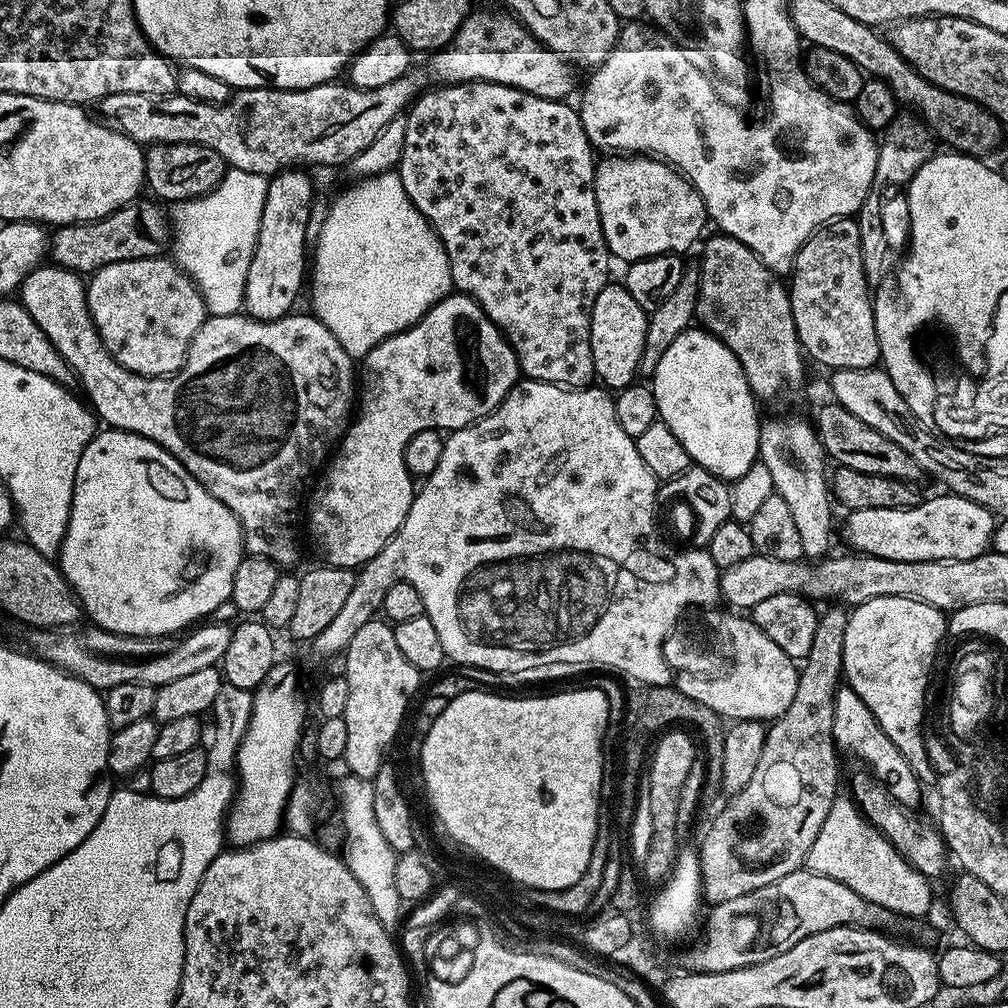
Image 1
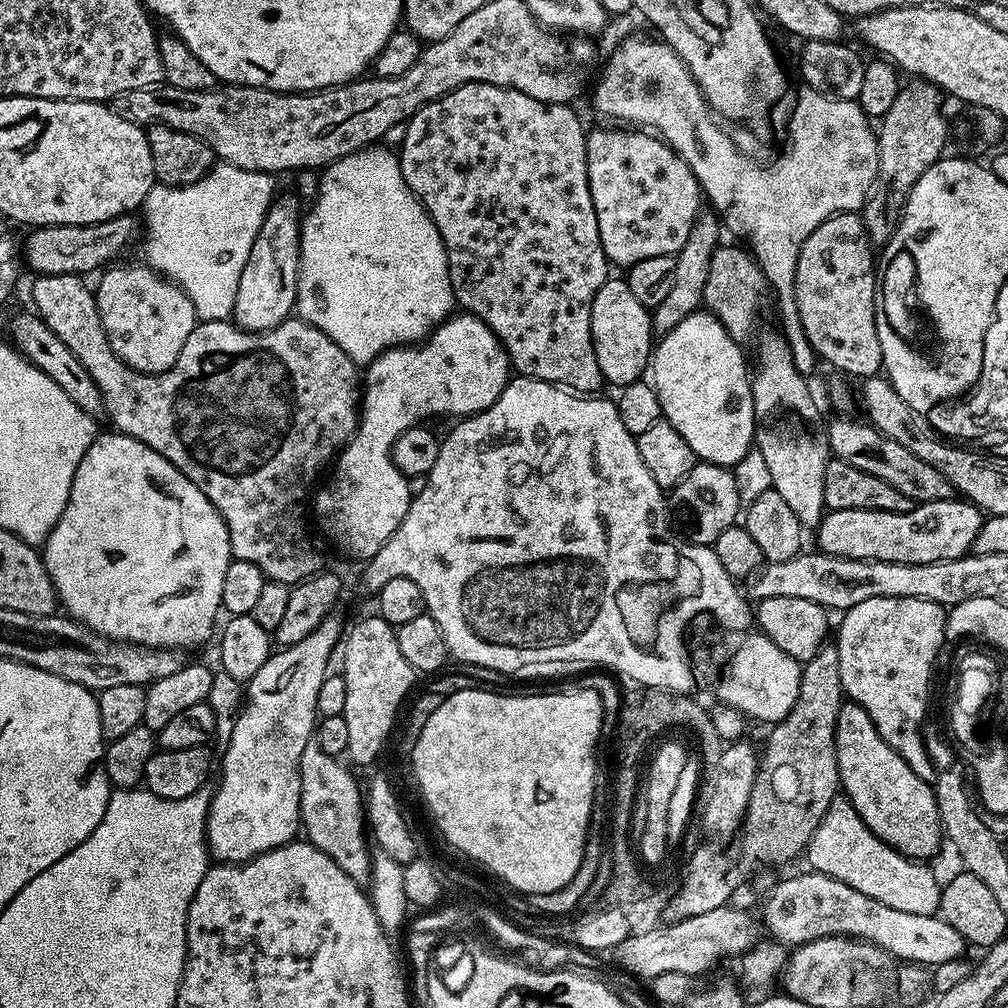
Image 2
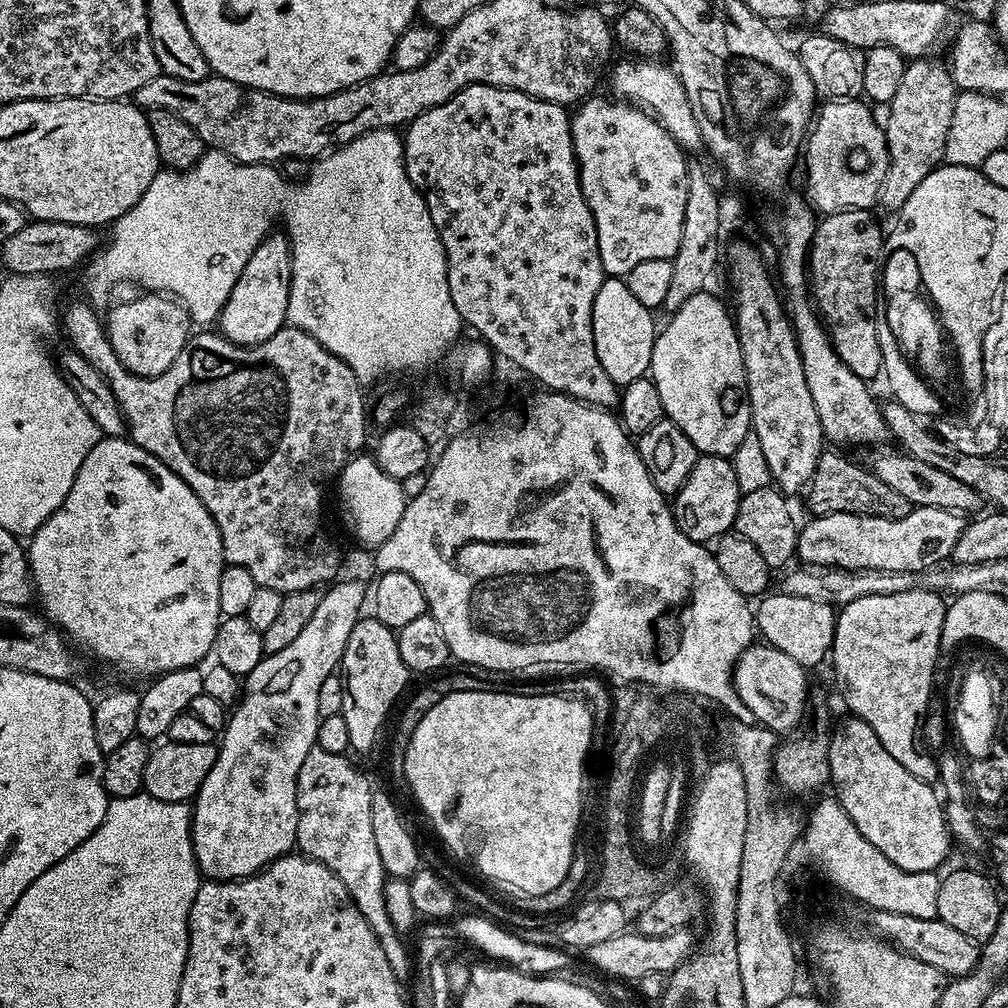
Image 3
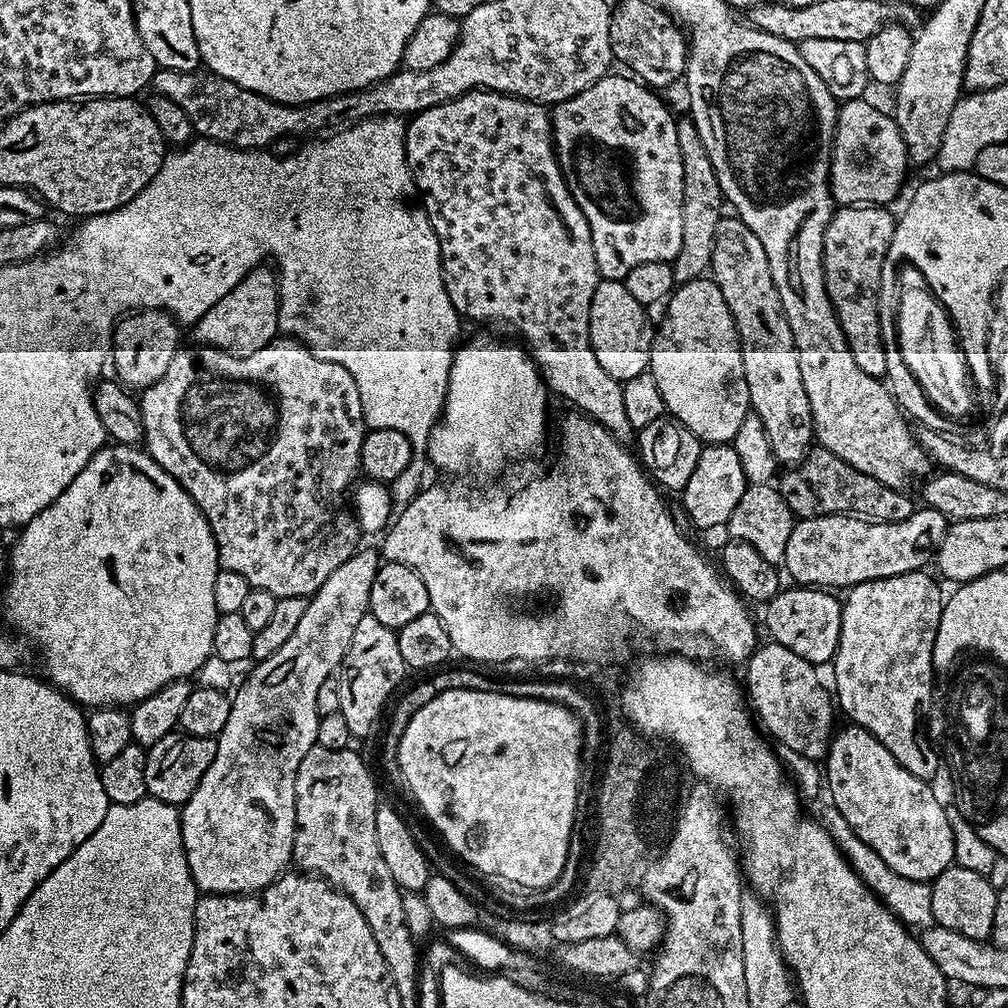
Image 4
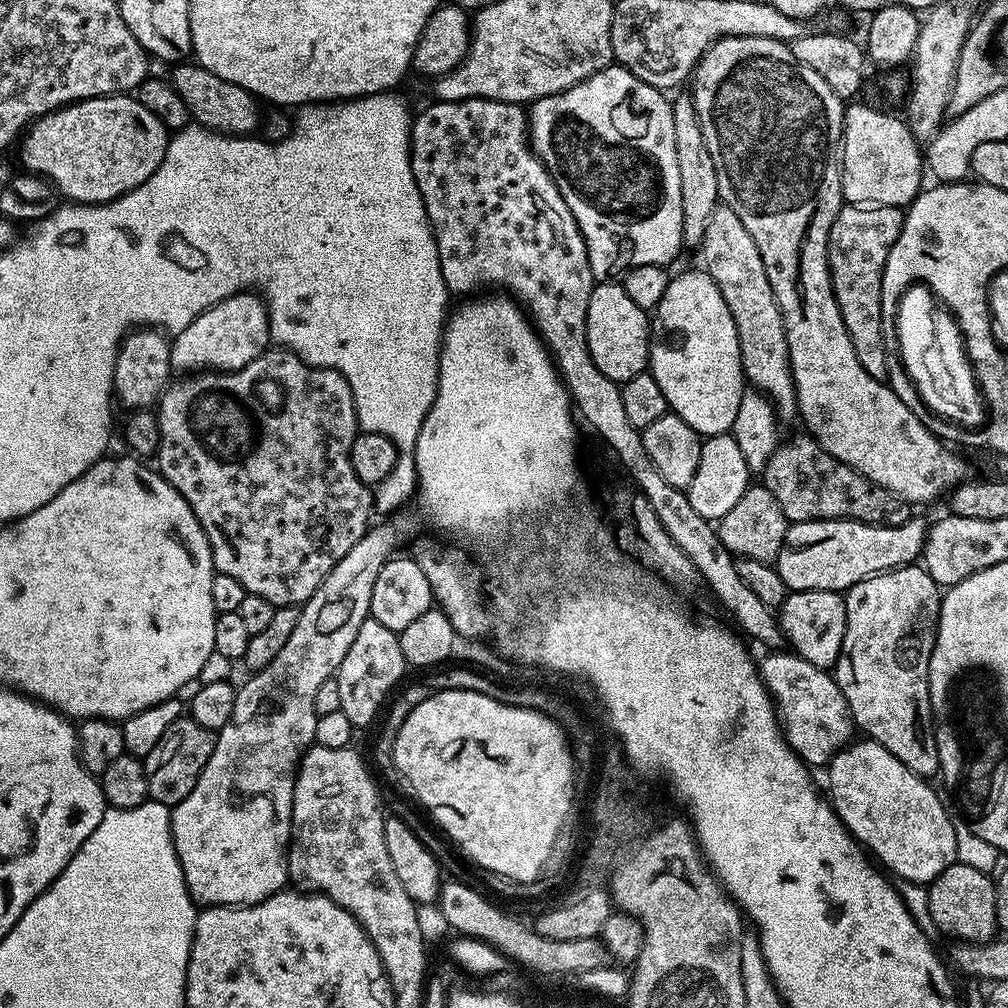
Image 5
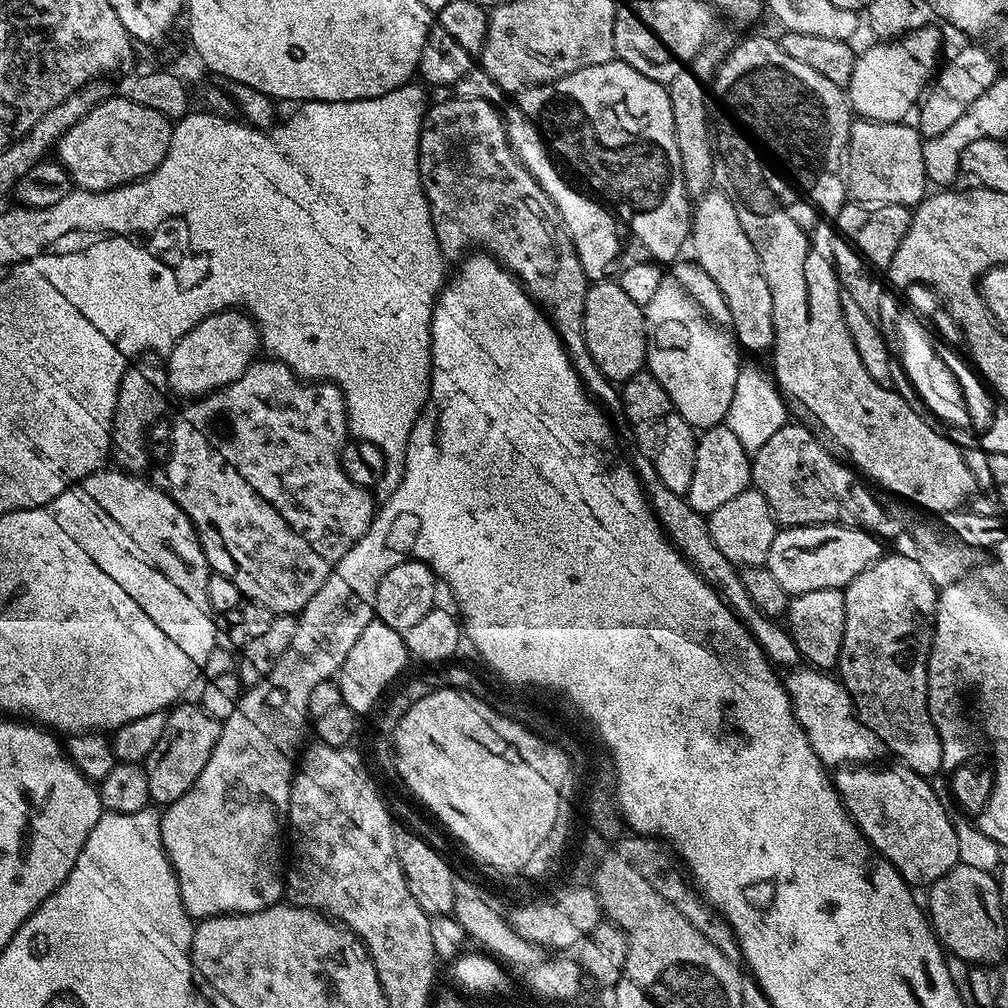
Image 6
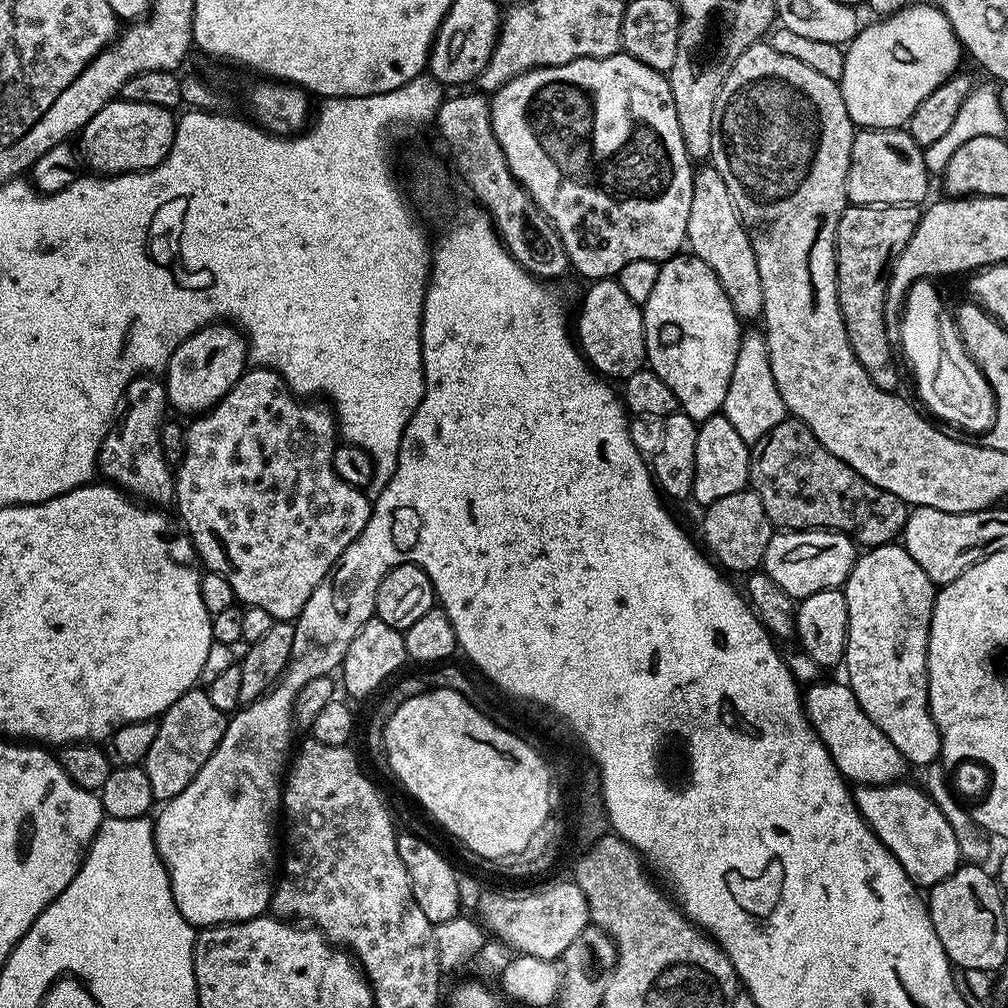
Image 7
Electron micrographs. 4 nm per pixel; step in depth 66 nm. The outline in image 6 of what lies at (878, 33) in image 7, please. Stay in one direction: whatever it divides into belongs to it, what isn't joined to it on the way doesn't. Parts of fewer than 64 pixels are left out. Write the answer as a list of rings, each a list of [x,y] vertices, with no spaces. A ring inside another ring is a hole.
[[[923,26],[909,32],[899,42],[884,42],[876,46],[880,48],[868,48],[857,55],[854,74],[846,89],[849,105],[857,117],[893,122],[903,121],[907,117],[904,115],[908,109],[917,103],[912,99],[912,88],[916,88],[916,84],[908,80],[908,64],[912,64],[912,52],[916,52],[916,60],[924,60],[924,56],[920,56],[920,44],[928,48],[928,56],[932,56],[932,52],[941,55],[939,30]]]

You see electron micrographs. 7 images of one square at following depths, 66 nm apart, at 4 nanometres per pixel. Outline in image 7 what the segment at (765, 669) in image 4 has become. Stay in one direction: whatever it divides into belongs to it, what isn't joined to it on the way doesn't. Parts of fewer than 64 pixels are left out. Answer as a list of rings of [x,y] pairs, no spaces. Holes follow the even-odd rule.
[[[816,682],[803,693],[804,712],[808,721],[818,734],[818,738],[828,748],[834,766],[844,776],[844,779],[856,786],[865,784],[895,784],[905,779],[904,771],[910,768],[903,754],[870,722],[858,706],[858,698],[854,698],[851,688],[847,683],[824,684]]]

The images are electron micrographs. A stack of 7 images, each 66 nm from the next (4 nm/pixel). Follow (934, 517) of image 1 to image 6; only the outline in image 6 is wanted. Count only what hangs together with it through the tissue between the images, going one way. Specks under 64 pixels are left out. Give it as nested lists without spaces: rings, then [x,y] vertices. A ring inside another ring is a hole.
[[[811,524],[805,528],[785,528],[781,527],[774,538],[774,546],[770,546],[768,563],[766,567],[774,578],[792,596],[801,596],[810,590],[826,590],[827,588],[845,589],[848,583],[862,570],[866,570],[875,560],[882,555],[881,541],[872,536],[869,532],[864,532],[861,528],[844,528],[840,524]]]

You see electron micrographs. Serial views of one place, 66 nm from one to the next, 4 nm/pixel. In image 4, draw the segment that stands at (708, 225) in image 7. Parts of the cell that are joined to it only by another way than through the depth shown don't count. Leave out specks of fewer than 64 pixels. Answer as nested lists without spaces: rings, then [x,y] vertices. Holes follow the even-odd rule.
[[[721,218],[718,222],[718,230],[714,234],[710,279],[716,283],[718,290],[722,290],[722,298],[726,298],[726,306],[734,318],[734,326],[740,339],[742,370],[746,374],[751,409],[762,420],[763,429],[766,430],[777,463],[791,466],[801,462],[808,455],[815,439],[813,416],[810,414],[809,399],[806,398],[806,386],[802,386],[802,370],[798,370],[798,350],[794,346],[790,322],[786,322],[786,310],[782,310],[782,298],[778,298],[774,278],[770,278],[770,262],[766,258],[762,242],[754,238],[754,230],[750,230],[750,226],[746,226],[738,218],[731,219]]]

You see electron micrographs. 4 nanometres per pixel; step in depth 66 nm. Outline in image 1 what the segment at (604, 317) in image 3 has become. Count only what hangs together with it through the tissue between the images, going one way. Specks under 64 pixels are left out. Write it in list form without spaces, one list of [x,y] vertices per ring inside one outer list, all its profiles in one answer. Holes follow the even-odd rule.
[[[609,282],[594,298],[590,322],[590,350],[594,354],[595,379],[605,389],[619,390],[633,383],[640,371],[642,346],[646,342],[646,310],[630,298],[623,283]]]

